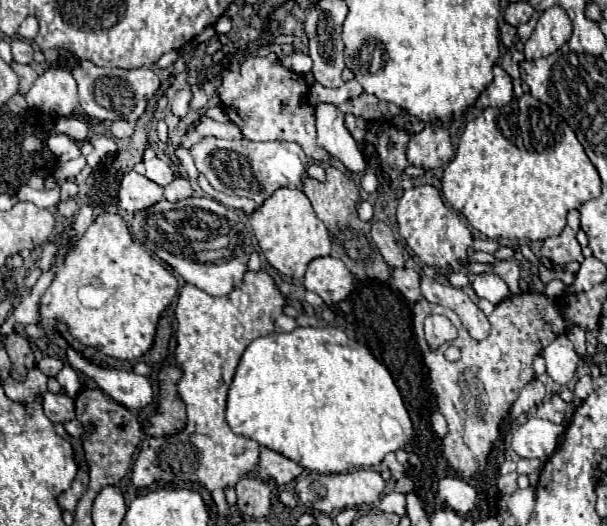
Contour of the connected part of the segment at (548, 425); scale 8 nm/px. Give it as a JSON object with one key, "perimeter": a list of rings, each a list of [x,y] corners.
{"perimeter":[[[529,418],[515,428],[511,448],[521,458],[547,460],[555,452],[557,440],[561,440],[563,430],[563,426],[557,426],[549,420]]]}

